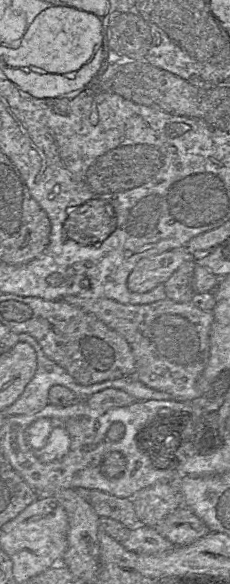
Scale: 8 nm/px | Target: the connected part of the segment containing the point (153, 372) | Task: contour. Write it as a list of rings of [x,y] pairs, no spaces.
[[[73,295],[62,300],[95,315],[128,342],[136,363],[135,379],[170,394],[173,400],[189,402],[197,397],[197,381],[209,359],[212,312],[199,309],[191,301],[178,303],[170,299],[142,305]]]

